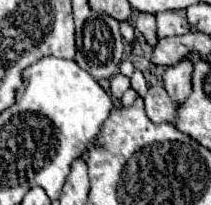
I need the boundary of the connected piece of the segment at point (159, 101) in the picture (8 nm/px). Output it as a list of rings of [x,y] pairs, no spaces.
[[[151,86],[145,100],[147,118],[155,124],[175,122],[175,102],[169,98],[163,86]]]

